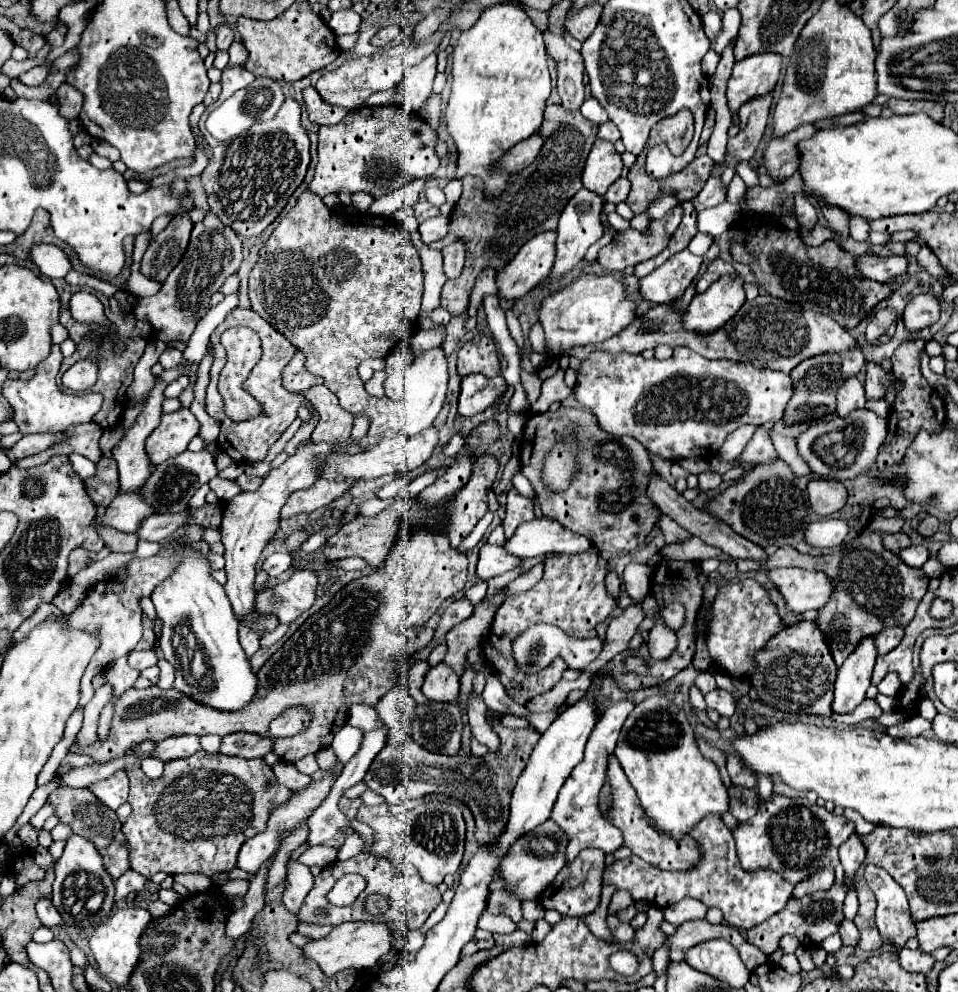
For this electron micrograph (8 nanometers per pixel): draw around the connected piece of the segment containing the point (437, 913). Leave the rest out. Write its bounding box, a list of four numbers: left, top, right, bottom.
[420,902,448,934]

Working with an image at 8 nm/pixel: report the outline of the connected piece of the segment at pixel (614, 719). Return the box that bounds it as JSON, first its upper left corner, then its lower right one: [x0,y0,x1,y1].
[551,700,635,862]

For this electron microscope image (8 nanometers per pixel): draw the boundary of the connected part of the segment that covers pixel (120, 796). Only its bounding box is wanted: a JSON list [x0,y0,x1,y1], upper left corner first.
[87,770,129,810]

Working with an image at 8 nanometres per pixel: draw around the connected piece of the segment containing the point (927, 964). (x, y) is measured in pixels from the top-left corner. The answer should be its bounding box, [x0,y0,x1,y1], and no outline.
[899,948,935,974]

